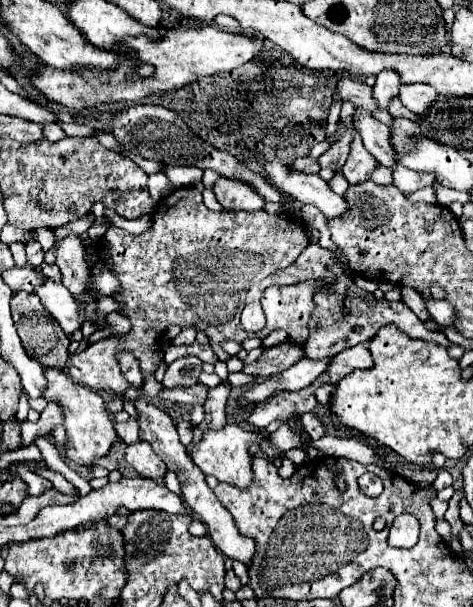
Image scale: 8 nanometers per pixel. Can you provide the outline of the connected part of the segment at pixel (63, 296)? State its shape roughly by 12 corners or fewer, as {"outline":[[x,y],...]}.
{"outline":[[51,278],[35,290],[67,336],[81,330],[79,306]]}

